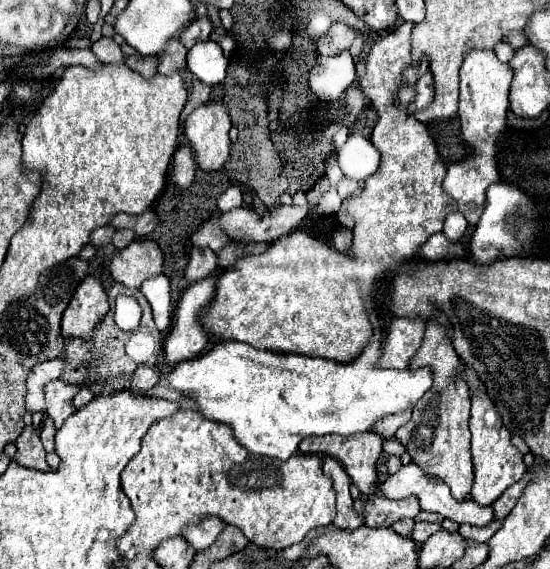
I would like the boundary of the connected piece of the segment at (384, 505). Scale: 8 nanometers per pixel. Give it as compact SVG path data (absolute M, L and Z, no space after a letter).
M370 496L364 504L364 522L372 528L386 528L396 520L414 518L420 512L416 496L404 500L388 500L382 496Z

